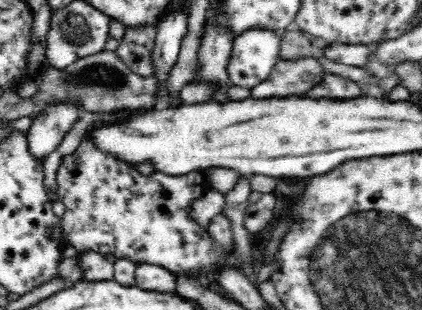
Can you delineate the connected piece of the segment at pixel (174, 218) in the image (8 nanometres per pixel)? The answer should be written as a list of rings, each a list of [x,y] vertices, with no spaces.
[[[91,129],[85,134],[74,153],[64,155],[60,159],[57,171],[59,200],[65,205],[61,216],[63,234],[66,243],[76,248],[78,254],[100,253],[115,255],[118,258],[129,258],[136,264],[153,264],[162,266],[175,276],[191,275],[216,271],[216,263],[221,258],[221,247],[214,242],[212,236],[200,227],[191,216],[195,199],[202,197],[210,189],[202,170],[184,173],[184,175],[168,175],[154,171],[148,176],[138,171],[138,163],[119,159],[115,153],[104,151],[95,144]]]

